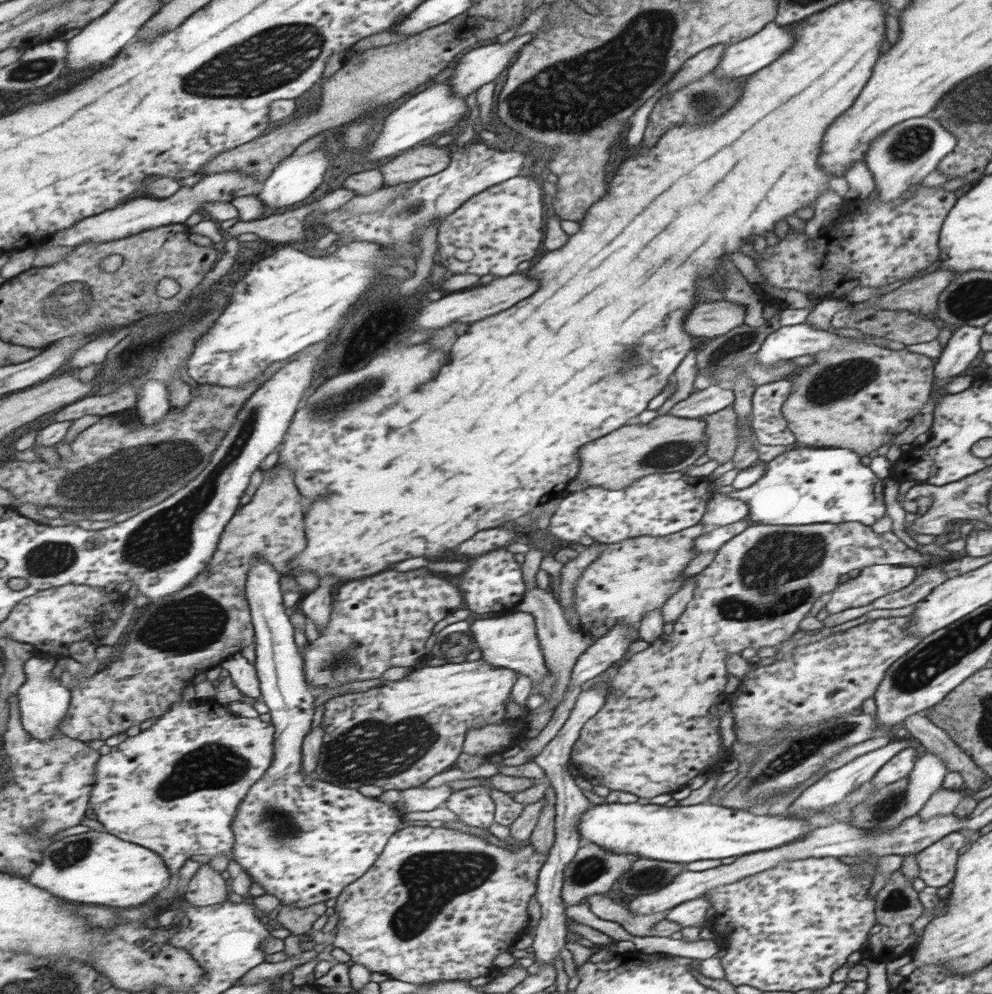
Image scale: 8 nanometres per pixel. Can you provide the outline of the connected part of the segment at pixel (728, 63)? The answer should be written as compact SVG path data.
M774 21L765 24L754 36L728 45L712 71L723 78L754 75L795 46L794 32L794 29L777 25Z

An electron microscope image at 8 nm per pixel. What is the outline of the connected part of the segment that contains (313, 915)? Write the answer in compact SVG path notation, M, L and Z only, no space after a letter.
M316 904L310 908L298 908L298 906L280 907L277 920L287 928L294 936L307 937L326 918L328 904Z

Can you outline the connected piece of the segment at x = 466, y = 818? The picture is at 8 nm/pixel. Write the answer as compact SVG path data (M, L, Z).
M486 778L488 785L479 785L453 791L444 802L458 820L471 827L488 829L494 821L496 804L490 797L490 789L495 789Z

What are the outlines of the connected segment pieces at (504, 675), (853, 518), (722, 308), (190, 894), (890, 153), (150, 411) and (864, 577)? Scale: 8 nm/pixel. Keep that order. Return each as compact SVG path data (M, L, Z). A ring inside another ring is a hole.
M464 660L461 664L426 666L398 682L386 682L386 686L334 697L326 702L324 712L326 744L334 742L338 736L352 730L364 720L396 724L404 718L418 716L432 724L438 740L410 768L450 769L462 752L462 742L465 742L469 728L472 730L483 727L486 723L498 723L504 718L506 704L518 682L518 675L511 669L488 665L486 660Z
M798 448L766 463L766 474L754 484L727 494L749 506L748 519L754 524L784 527L812 526L814 524L861 523L872 527L886 514L884 482L860 462L858 453L848 448Z
M726 300L702 302L692 310L692 316L688 316L686 329L692 336L712 339L744 324L744 318L746 307L743 305Z
M211 862L202 864L188 885L185 897L193 906L208 907L230 901L226 878L212 866Z
M910 118L904 120L878 138L872 140L866 152L868 170L874 174L876 190L880 200L896 200L910 186L921 184L922 180L937 169L940 161L948 156L957 145L957 138L932 118Z
M151 380L140 389L139 394L142 394L142 398L139 398L138 416L142 418L145 426L159 424L173 410L170 392L165 382Z
M872 565L831 592L830 601L824 608L829 614L836 614L847 608L866 606L878 597L908 586L915 578L914 567Z

